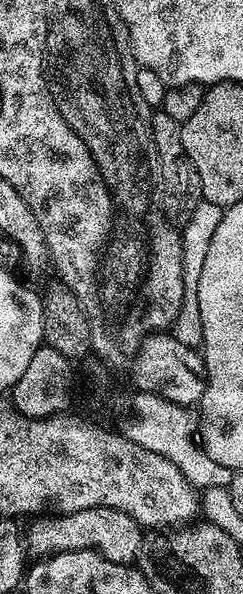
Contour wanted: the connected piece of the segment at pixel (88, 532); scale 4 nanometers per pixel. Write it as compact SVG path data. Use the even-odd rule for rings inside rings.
M99 505L93 509L83 509L73 513L60 513L56 518L44 515L28 529L26 533L26 549L33 558L48 559L58 553L94 549L100 556L119 565L132 565L140 550L142 527L130 516L117 509L107 509Z

